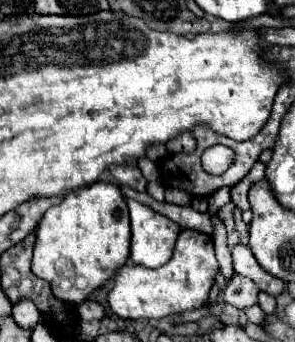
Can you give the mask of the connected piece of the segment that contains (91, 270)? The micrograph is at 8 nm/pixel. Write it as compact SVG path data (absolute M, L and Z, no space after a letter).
M95 181L85 189L71 193L73 197L63 197L63 201L43 215L37 225L37 243L33 253L33 273L49 281L53 295L71 305L85 301L93 289L105 285L121 265L129 259L129 213L127 203L113 183Z

